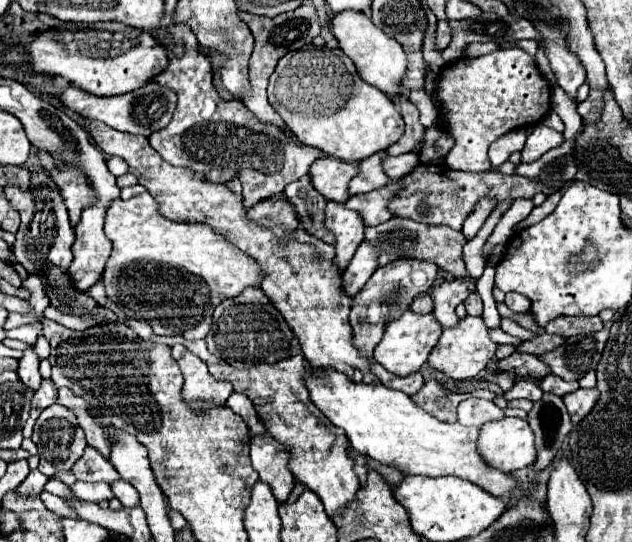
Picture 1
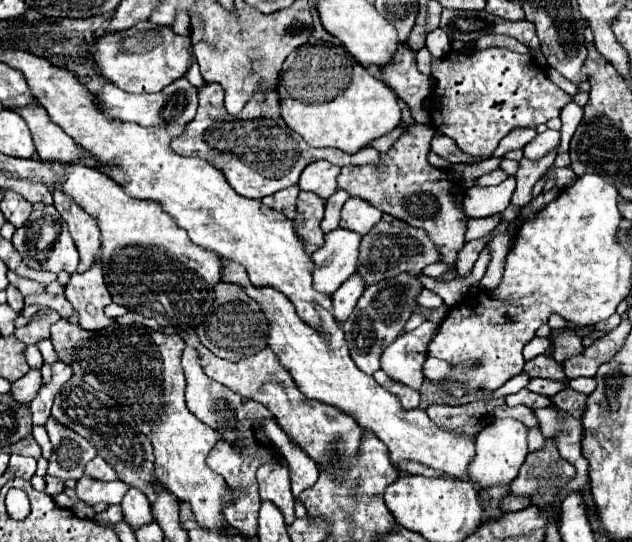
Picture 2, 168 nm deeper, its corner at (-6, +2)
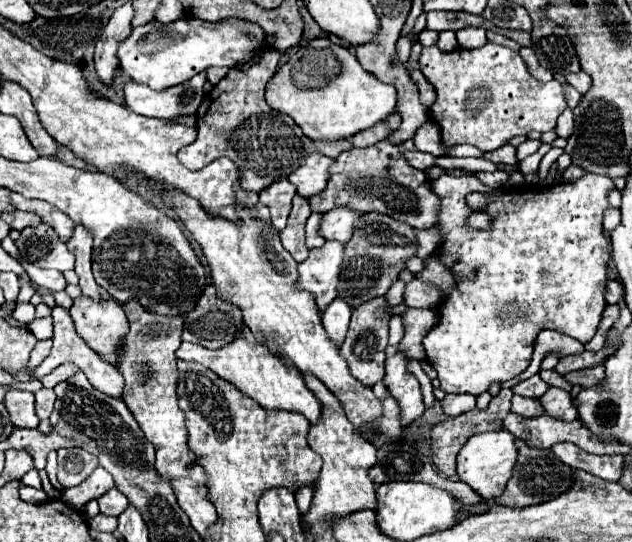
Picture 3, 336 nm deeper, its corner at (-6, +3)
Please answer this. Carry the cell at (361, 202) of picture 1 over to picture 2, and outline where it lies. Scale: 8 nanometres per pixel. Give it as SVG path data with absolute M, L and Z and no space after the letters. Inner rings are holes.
M349 198L341 210L339 226L365 236L379 222L379 218L381 218L381 212L375 206L359 198Z

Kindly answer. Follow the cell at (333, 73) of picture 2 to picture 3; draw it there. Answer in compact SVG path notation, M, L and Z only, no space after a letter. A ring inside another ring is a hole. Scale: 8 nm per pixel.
M343 45L333 47L299 47L289 61L279 67L279 71L273 75L273 79L267 83L265 91L267 105L273 107L279 113L289 115L303 133L313 141L339 141L339 139L351 139L355 133L375 127L377 123L385 121L387 115L395 111L397 105L397 91L393 85L385 85L375 75L365 71L357 57Z

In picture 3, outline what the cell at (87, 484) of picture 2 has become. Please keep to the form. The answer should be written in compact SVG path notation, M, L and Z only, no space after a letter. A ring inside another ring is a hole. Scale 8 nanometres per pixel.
M113 487L113 489L107 491L105 495L101 495L101 497L97 499L97 503L99 503L101 513L107 513L107 515L115 515L115 517L119 517L119 515L123 513L123 509L127 509L129 499L127 499L117 487Z

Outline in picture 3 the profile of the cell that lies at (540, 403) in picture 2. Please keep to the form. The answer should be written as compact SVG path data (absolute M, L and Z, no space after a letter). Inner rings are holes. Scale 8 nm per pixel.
M513 395L513 399L511 399L511 411L515 411L517 415L523 415L523 417L537 417L537 415L545 413L545 409L543 409L539 399L521 397L521 395Z

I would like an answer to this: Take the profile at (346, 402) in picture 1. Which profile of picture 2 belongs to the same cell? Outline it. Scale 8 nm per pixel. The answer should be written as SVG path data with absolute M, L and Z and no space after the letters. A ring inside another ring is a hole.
M227 258L223 260L223 280L227 284L237 284L243 286L247 296L251 296L267 316L269 332L267 332L267 344L287 368L287 372L293 376L297 388L307 396L315 398L319 402L337 406L343 410L347 416L355 418L355 422L363 430L375 432L375 436L389 448L389 458L397 466L401 460L413 460L425 466L431 466L435 470L445 472L451 478L465 478L467 476L467 466L475 456L475 440L467 436L453 436L447 430L437 428L429 416L423 410L409 410L405 412L399 404L399 400L379 386L373 376L361 372L355 362L349 356L347 342L343 338L343 330L339 324L335 324L333 316L329 312L323 312L319 308L319 316L323 322L323 332L317 328L311 328L305 324L297 312L291 300L283 296L279 290L267 288L267 286L251 286L249 276L241 264L235 264Z

